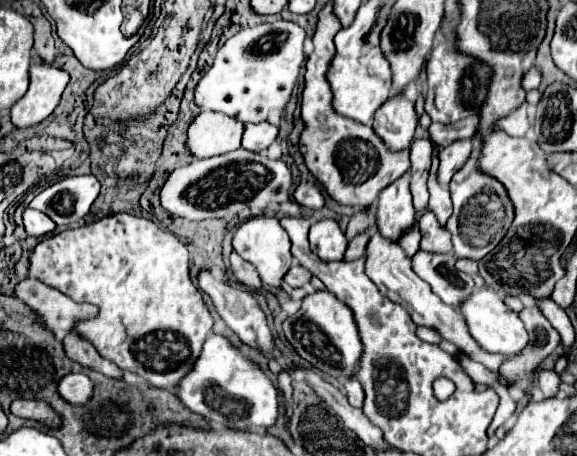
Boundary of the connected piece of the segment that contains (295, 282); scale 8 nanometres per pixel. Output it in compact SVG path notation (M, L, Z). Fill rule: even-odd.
M292 265L290 271L286 273L284 281L286 281L290 287L306 287L306 285L310 283L310 277L312 277L312 275L310 275L304 267L300 267L300 265Z

